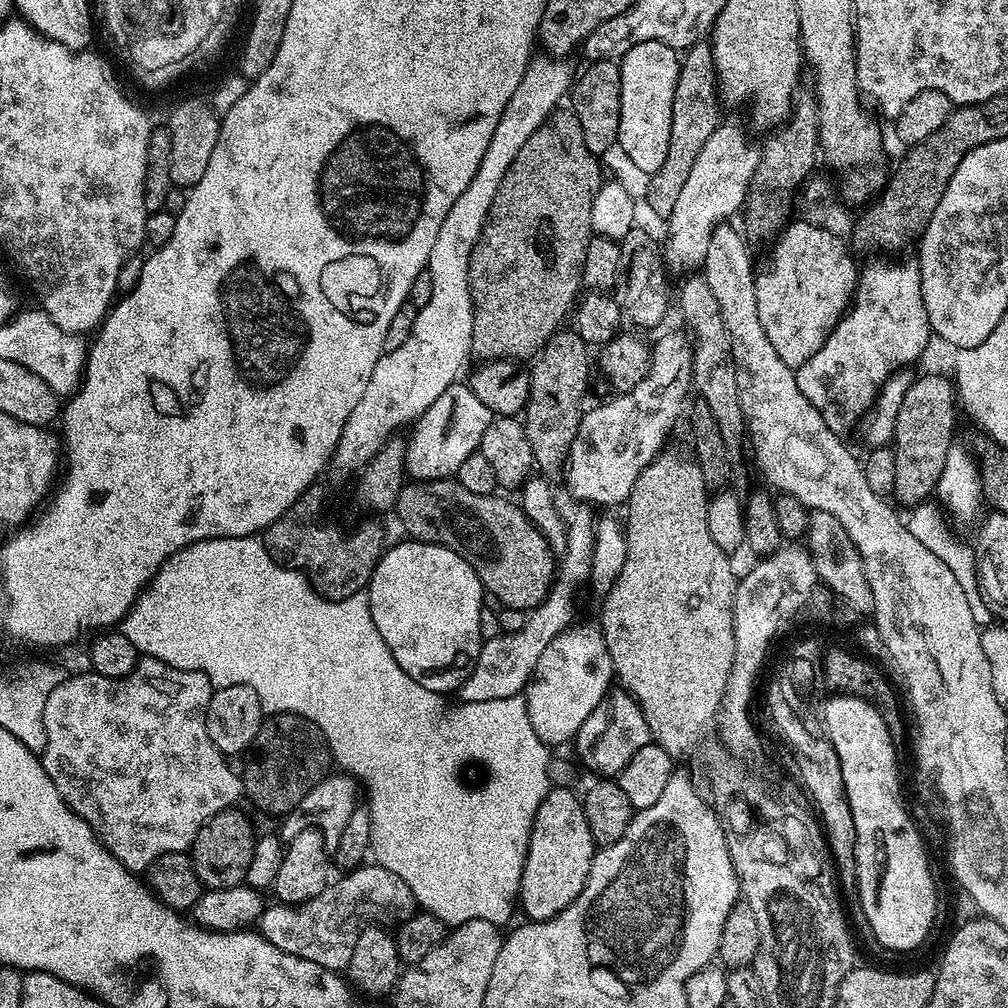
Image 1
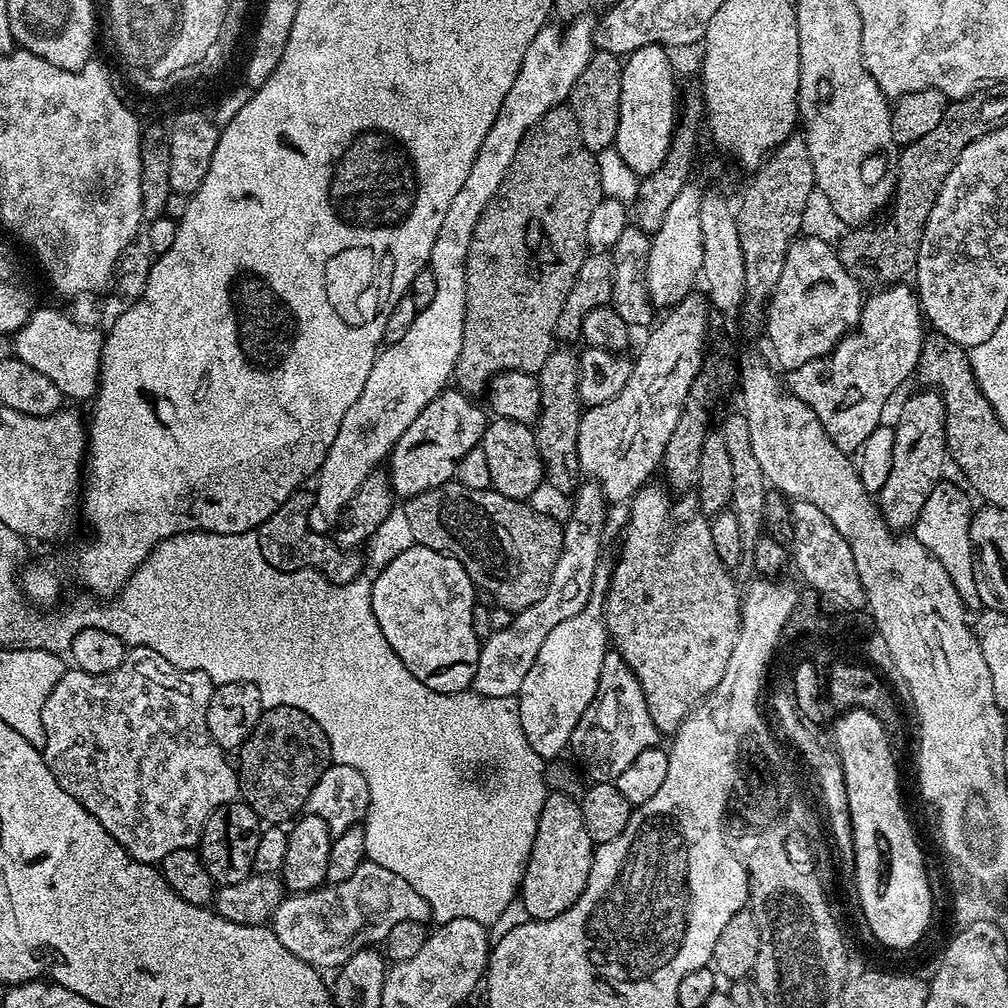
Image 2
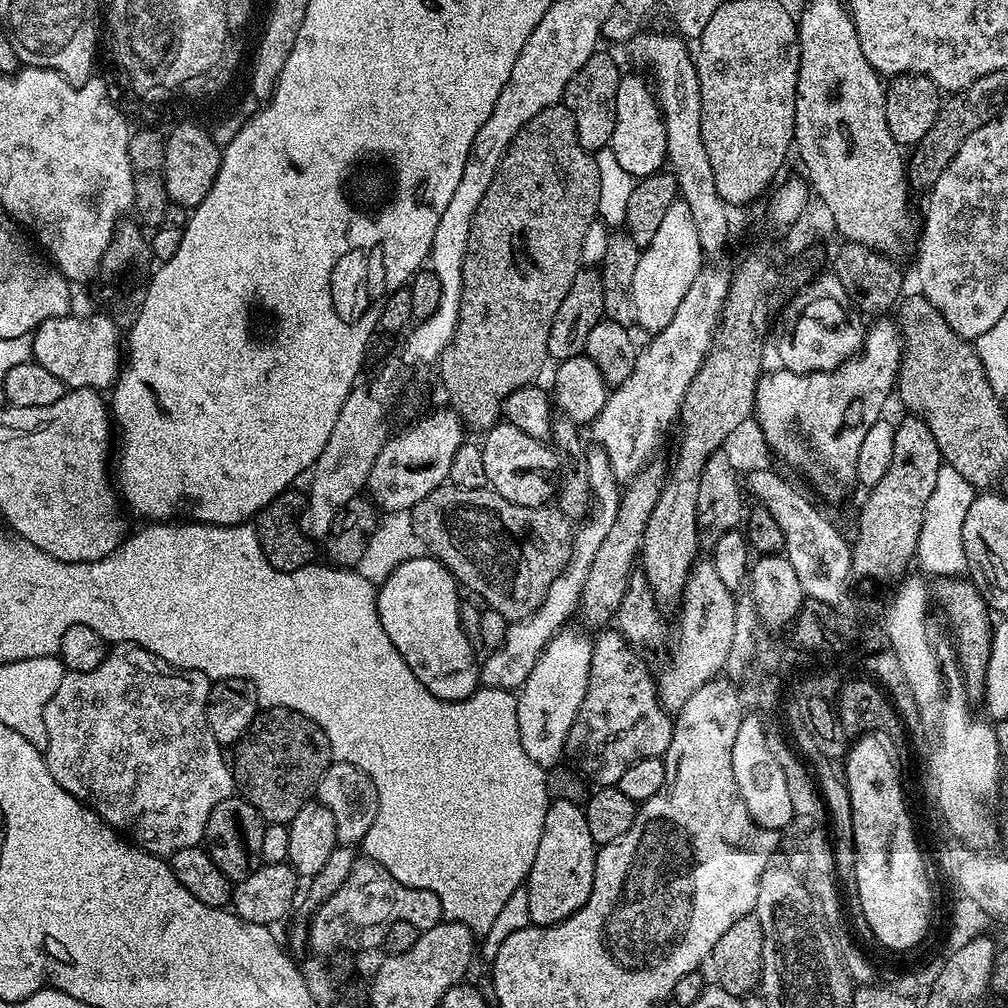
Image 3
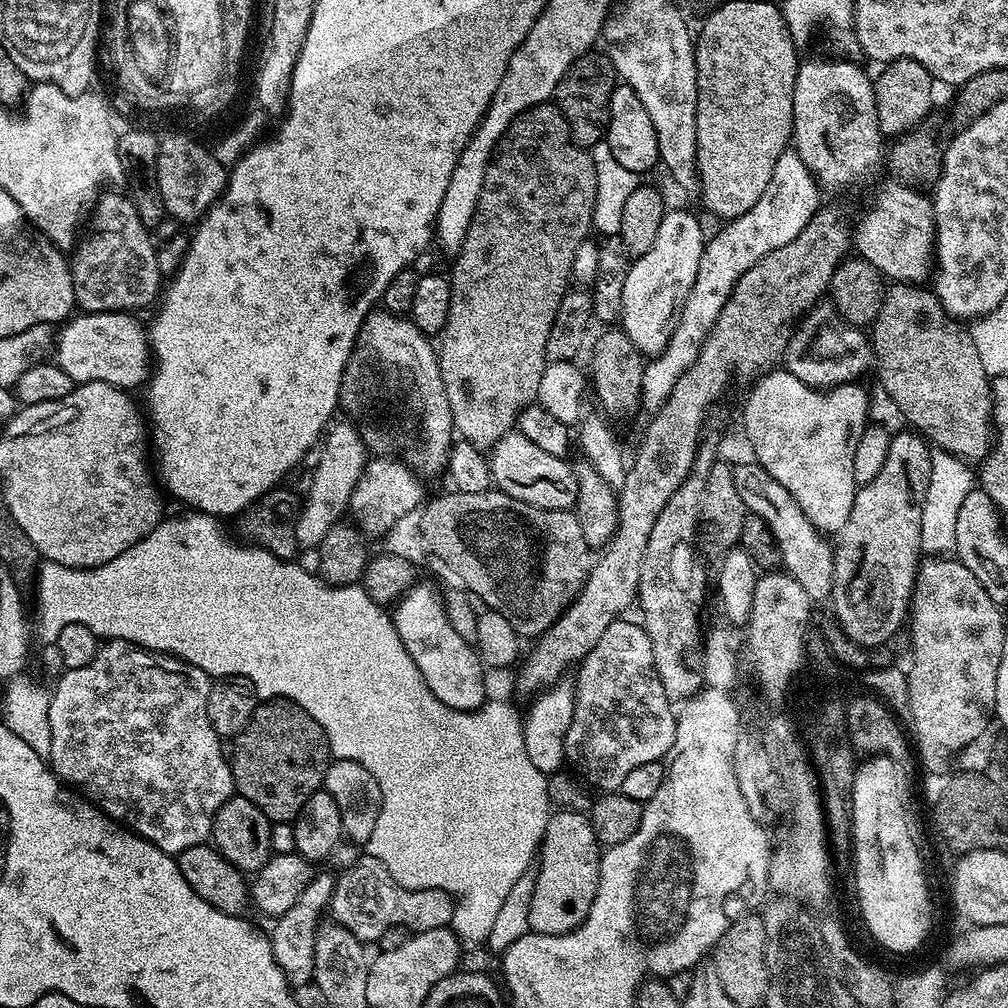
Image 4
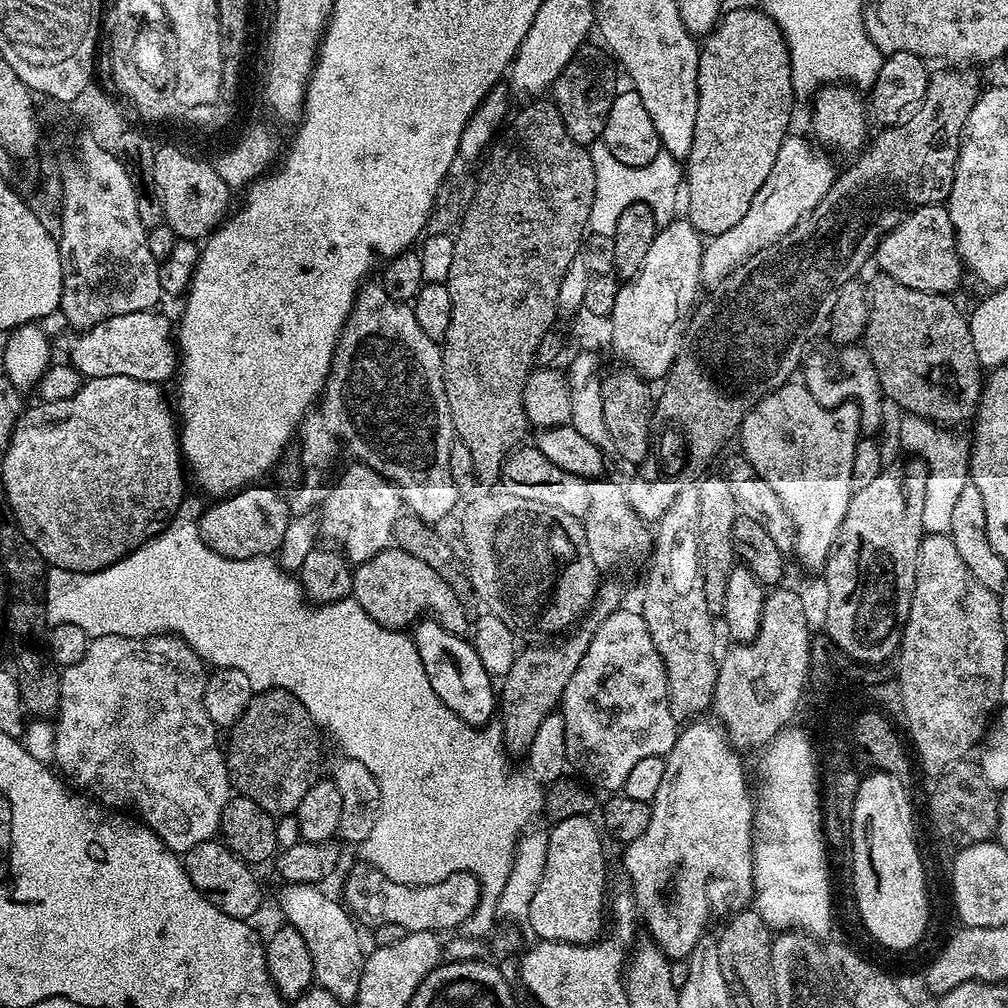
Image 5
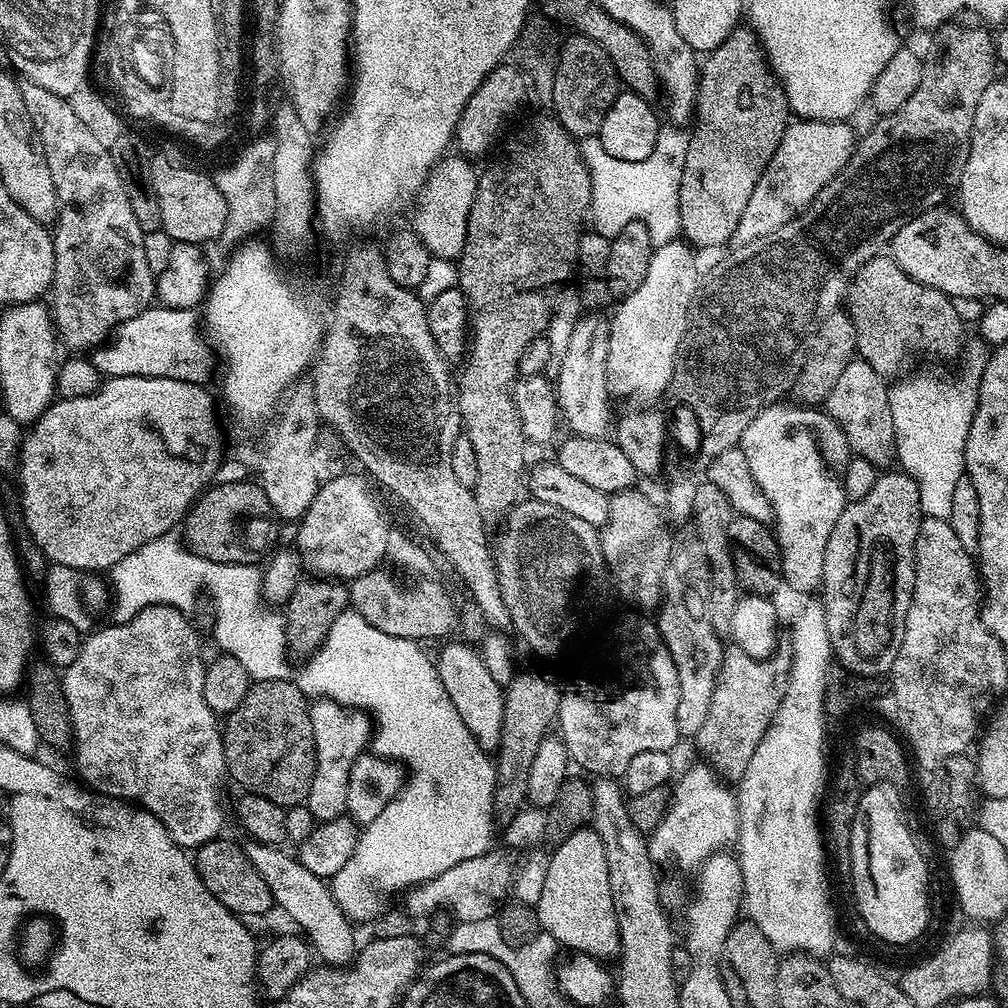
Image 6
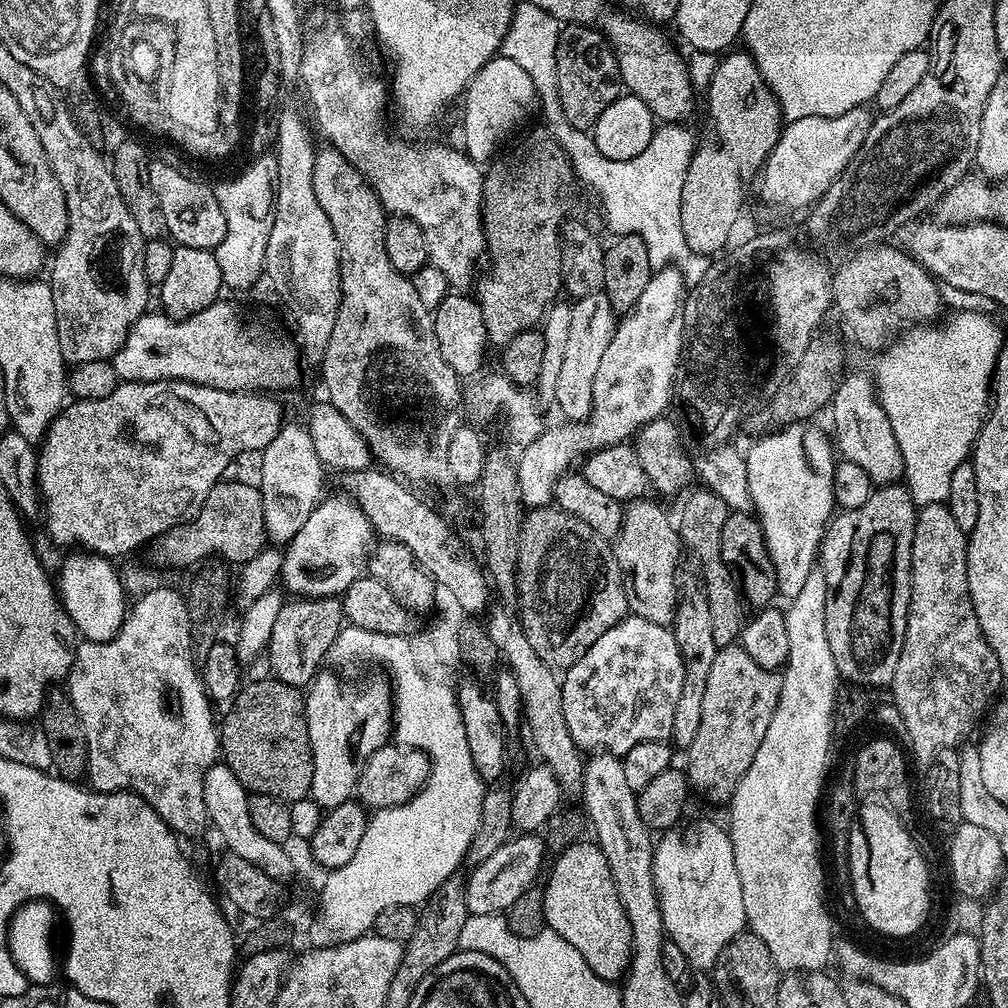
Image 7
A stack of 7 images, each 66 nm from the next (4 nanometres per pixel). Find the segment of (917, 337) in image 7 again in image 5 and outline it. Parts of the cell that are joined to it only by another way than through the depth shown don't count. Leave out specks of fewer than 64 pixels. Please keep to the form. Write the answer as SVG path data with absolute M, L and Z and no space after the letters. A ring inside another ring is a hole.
M911 414L903 417L900 424L900 444L905 453L923 460L928 467L926 482L926 506L922 506L922 526L925 533L948 533L954 505L962 495L962 486L970 483L968 475L968 457L970 448L956 436L951 436L949 429L937 426L930 420Z

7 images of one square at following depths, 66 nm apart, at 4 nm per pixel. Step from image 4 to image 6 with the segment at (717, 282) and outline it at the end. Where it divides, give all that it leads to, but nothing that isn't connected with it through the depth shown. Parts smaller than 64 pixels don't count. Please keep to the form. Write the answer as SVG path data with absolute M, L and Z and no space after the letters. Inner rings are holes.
M803 118L789 123L782 134L782 142L778 142L778 150L774 150L774 158L770 158L762 178L758 178L758 186L754 186L750 202L746 202L746 210L742 210L742 218L732 235L737 245L774 234L774 230L786 226L786 222L800 215L812 199L846 167L858 143L857 133L852 133L850 125L839 120Z

